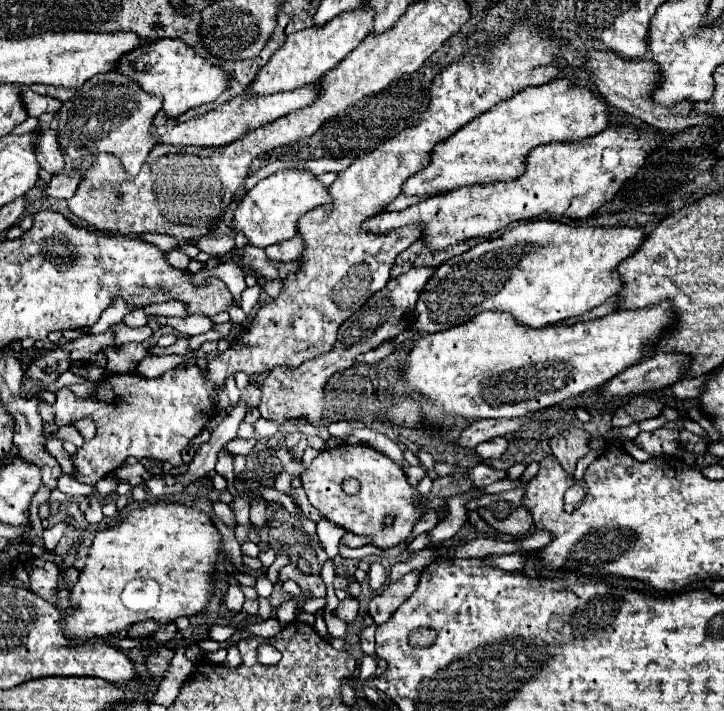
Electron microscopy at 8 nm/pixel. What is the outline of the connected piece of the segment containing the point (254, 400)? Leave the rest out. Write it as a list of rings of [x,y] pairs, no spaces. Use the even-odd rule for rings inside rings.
[[[249,382],[249,386],[243,390],[243,398],[247,398],[247,404],[251,408],[257,408],[261,400],[261,386],[257,382]]]

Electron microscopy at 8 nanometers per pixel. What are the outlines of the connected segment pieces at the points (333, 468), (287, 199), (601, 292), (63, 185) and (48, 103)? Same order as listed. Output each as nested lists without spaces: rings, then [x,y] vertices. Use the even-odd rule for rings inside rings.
[[[343,444],[331,450],[323,450],[311,466],[301,474],[303,490],[309,502],[331,522],[345,528],[347,532],[359,536],[373,536],[377,548],[393,548],[401,544],[409,532],[413,530],[415,522],[421,518],[421,506],[413,506],[413,498],[417,492],[409,486],[405,472],[385,454],[377,452],[371,446],[351,446]],[[345,478],[355,478],[361,484],[359,494],[347,496],[341,488]],[[393,514],[397,520],[391,528],[383,528],[385,516]]]
[[[283,168],[277,174],[261,180],[251,192],[245,194],[233,226],[237,232],[243,232],[247,240],[257,248],[267,248],[269,244],[289,240],[297,234],[297,220],[315,206],[331,202],[327,186],[317,180],[307,168]]]
[[[537,220],[515,226],[501,238],[477,244],[471,250],[453,256],[451,260],[435,268],[435,274],[419,294],[413,326],[423,334],[433,334],[459,326],[483,310],[511,312],[517,322],[531,328],[543,328],[581,316],[619,294],[619,290],[623,288],[623,280],[619,278],[617,266],[623,258],[629,258],[639,250],[645,236],[647,232],[641,228],[571,226],[555,220]]]
[[[79,170],[69,172],[57,172],[47,188],[47,194],[51,198],[63,198],[69,200],[75,194],[75,188],[79,188],[79,180],[83,180],[83,174]]]
[[[21,86],[21,98],[25,102],[25,108],[27,108],[27,114],[29,116],[41,116],[45,112],[59,112],[59,108],[63,106],[59,100],[55,98],[47,98],[47,96],[41,96],[41,94],[35,94],[29,86],[23,88]]]

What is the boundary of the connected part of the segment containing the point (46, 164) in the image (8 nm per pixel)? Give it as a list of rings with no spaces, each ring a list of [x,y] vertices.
[[[45,128],[39,142],[37,142],[37,160],[41,164],[43,170],[47,170],[49,174],[63,170],[65,166],[65,158],[63,158],[63,150],[59,146],[57,134],[51,128]]]

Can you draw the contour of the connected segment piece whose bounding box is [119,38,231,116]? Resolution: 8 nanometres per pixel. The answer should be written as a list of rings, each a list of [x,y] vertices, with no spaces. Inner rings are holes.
[[[157,40],[153,44],[145,44],[119,60],[119,72],[135,78],[147,94],[155,94],[163,98],[163,110],[167,116],[181,116],[191,108],[209,104],[217,100],[227,86],[231,84],[231,74],[223,68],[211,64],[193,52],[191,46],[183,44],[183,40]]]

